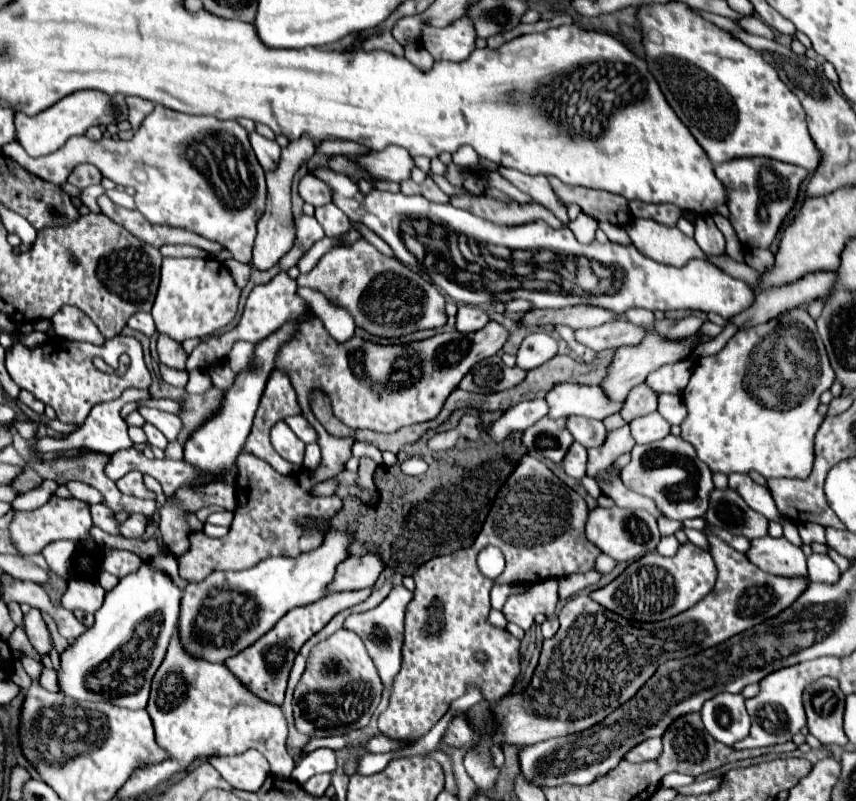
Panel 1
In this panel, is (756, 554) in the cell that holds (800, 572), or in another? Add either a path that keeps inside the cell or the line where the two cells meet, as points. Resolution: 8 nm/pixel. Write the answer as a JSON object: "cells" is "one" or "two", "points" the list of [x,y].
{"cells":"one","points":[[788,570]]}

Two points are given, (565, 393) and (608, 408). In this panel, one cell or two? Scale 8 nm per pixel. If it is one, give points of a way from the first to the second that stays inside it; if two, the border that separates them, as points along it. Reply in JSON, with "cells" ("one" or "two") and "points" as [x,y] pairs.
{"cells":"one","points":[[586,407]]}

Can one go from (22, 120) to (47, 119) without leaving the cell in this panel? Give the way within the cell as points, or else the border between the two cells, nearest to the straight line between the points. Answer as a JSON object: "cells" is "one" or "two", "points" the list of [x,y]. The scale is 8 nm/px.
{"cells":"one","points":[[34,127]]}

